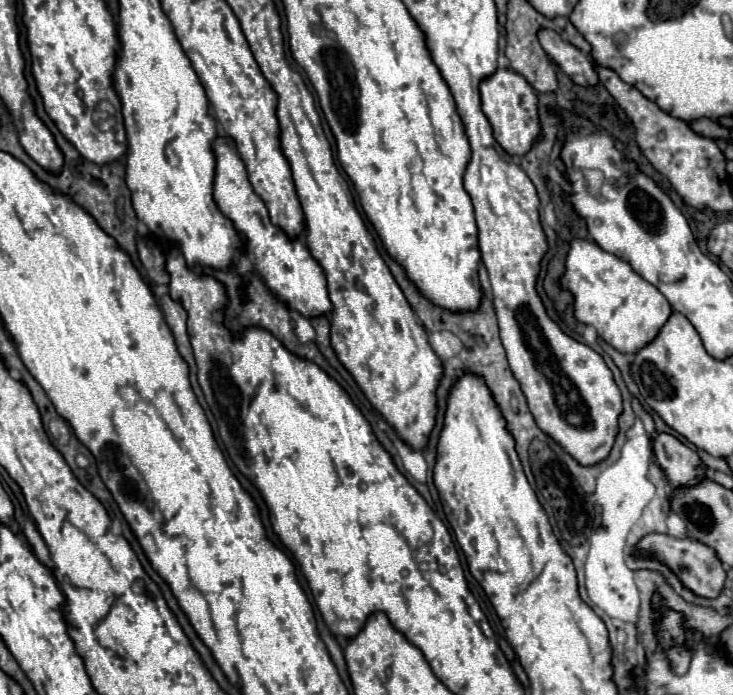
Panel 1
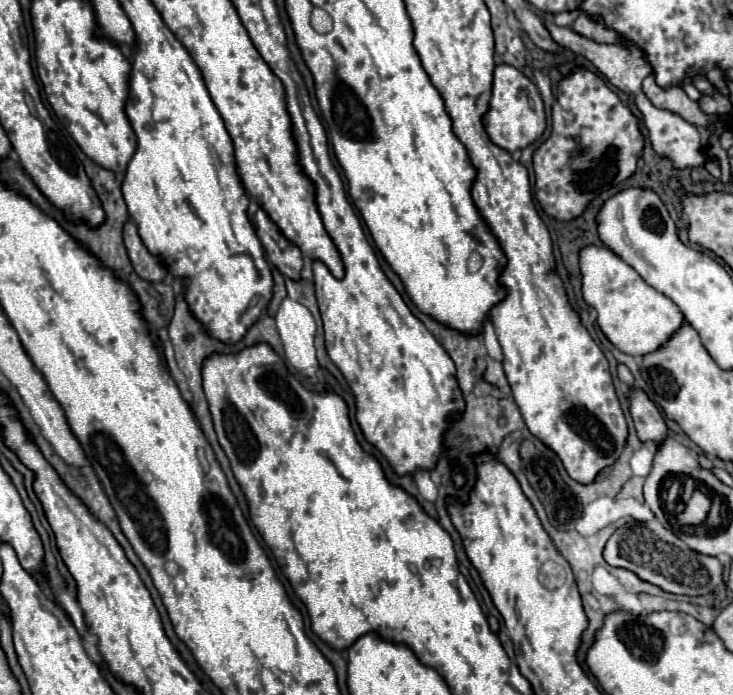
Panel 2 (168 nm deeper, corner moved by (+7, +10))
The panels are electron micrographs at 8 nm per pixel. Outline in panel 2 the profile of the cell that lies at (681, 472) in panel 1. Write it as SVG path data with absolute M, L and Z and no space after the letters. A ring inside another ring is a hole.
M639 389L631 391L631 417L641 443L651 441L655 445L661 445L667 439L669 429L665 425L665 419L657 411L657 407L647 399L647 395Z

